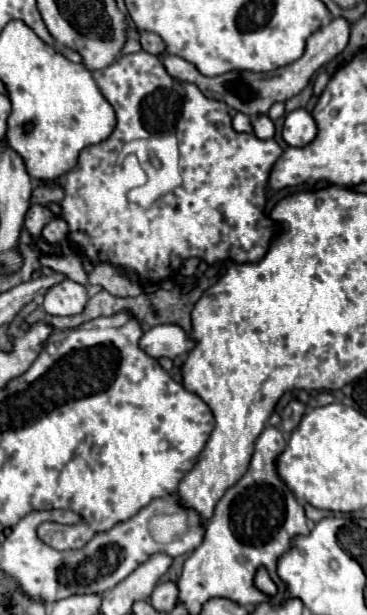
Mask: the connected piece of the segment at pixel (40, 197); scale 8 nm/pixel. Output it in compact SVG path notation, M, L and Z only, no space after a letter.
M35 186L30 198L30 203L48 205L52 202L60 202L63 199L63 190L57 186Z

